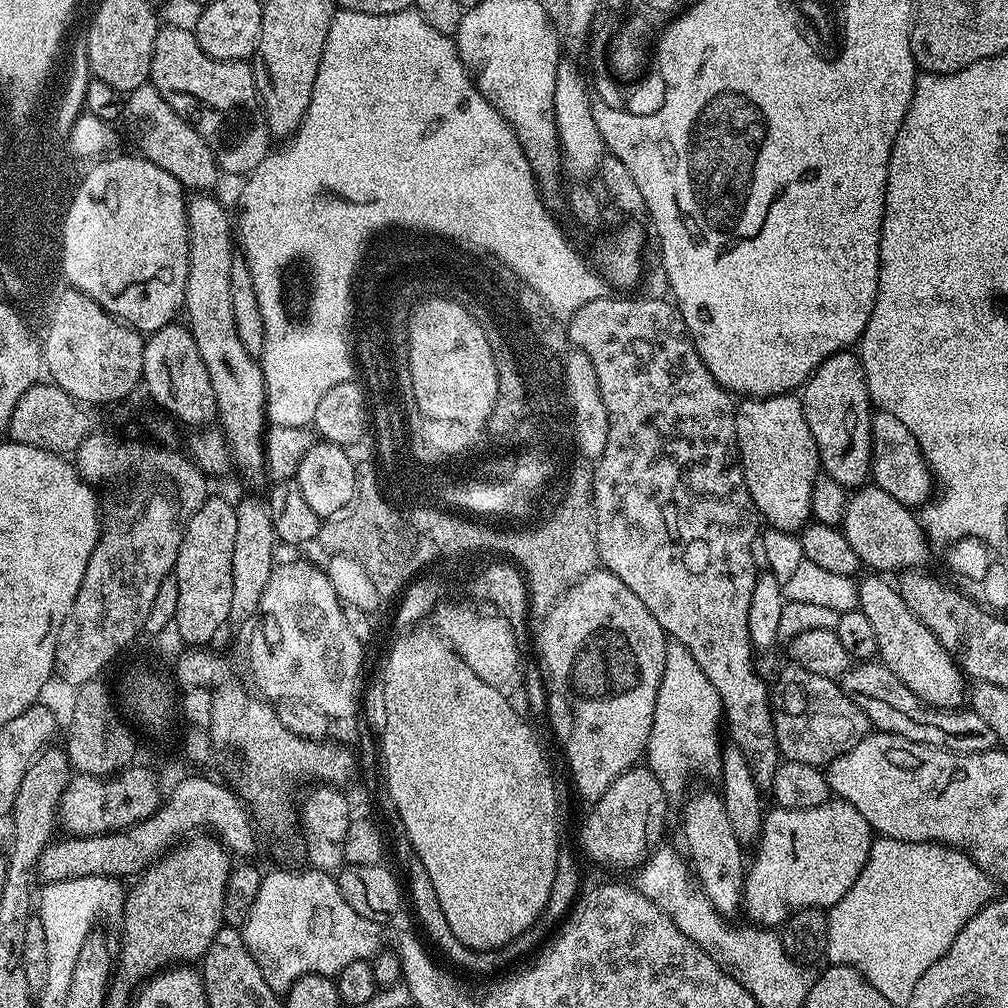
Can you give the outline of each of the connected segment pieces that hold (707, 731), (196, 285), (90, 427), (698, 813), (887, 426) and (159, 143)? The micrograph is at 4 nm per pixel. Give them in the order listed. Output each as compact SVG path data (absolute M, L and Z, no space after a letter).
M669 642L666 646L666 666L654 706L654 726L650 726L646 753L647 767L658 778L669 801L679 801L689 791L688 783L692 776L715 777L719 773L722 751L720 730L722 734L718 690L710 686L710 678L702 674L702 666L694 662L686 646Z
M196 194L187 201L188 205L188 253L190 266L186 278L186 294L183 311L188 312L186 323L192 331L198 354L206 362L206 371L210 373L210 386L214 386L216 395L216 414L218 427L224 433L228 448L232 452L235 467L248 480L265 479L266 461L264 459L264 442L266 439L266 409L268 395L264 385L264 370L257 357L251 356L234 330L234 301L230 298L230 274L234 253L234 224L228 221L228 212L212 197L212 194Z
M37 382L22 394L22 398L18 398L18 406L14 406L14 414L10 418L7 439L26 446L38 446L47 452L72 454L97 427L96 416L92 412L95 411L91 407L66 394L66 390L57 384Z
M719 791L694 792L683 801L684 844L688 847L686 856L696 879L700 882L701 890L706 894L706 898L710 898L715 912L723 919L730 920L733 919L732 916L738 916L743 907L746 848L734 835L730 817L726 815L724 799Z
M879 410L872 413L872 471L870 480L875 487L886 490L890 498L898 498L913 510L929 503L934 496L932 467L918 446L918 438L894 414Z
M150 82L127 93L123 101L123 122L129 138L136 143L135 151L154 162L154 166L162 166L166 174L174 174L185 190L212 190L215 186L216 176L221 175L221 170L210 146L206 146L198 130L194 130L190 121L183 120Z

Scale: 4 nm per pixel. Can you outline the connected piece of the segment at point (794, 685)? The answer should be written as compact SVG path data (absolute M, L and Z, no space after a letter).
M789 663L789 668L780 672L776 688L771 689L772 721L774 734L784 760L806 762L820 768L834 758L854 750L858 742L870 735L866 714L844 693L837 681L822 678L822 674L810 674L799 664Z

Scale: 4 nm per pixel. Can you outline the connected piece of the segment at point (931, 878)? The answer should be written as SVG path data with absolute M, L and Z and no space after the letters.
M873 839L862 874L834 907L827 909L829 932L827 959L858 970L894 1006L907 1006L918 978L950 950L954 938L978 910L997 895L998 888L965 852L946 844L907 844L901 840Z

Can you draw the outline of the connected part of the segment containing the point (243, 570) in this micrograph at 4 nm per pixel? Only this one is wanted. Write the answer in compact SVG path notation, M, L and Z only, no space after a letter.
M248 496L245 500L235 501L238 514L238 531L234 538L234 595L230 601L232 620L244 620L247 616L255 617L260 611L262 590L266 590L266 582L270 582L272 569L278 563L276 548L278 541L274 522L268 513L268 505L263 499Z

